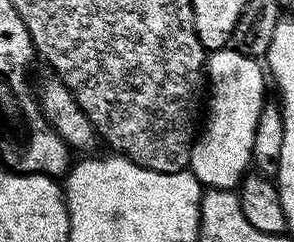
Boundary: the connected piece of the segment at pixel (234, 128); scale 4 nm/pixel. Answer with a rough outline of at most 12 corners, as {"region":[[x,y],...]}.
{"region":[[232,48],[208,55],[207,117],[188,168],[240,187],[267,104],[266,71]]}

